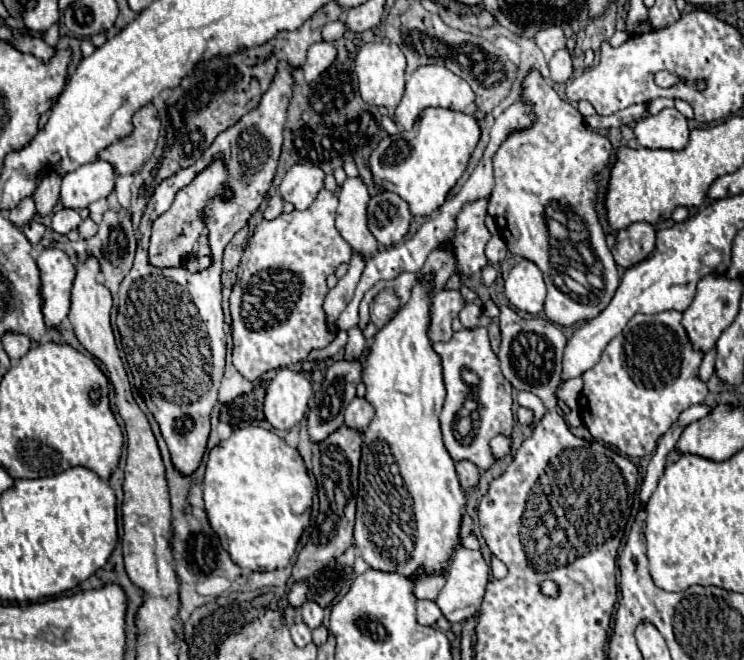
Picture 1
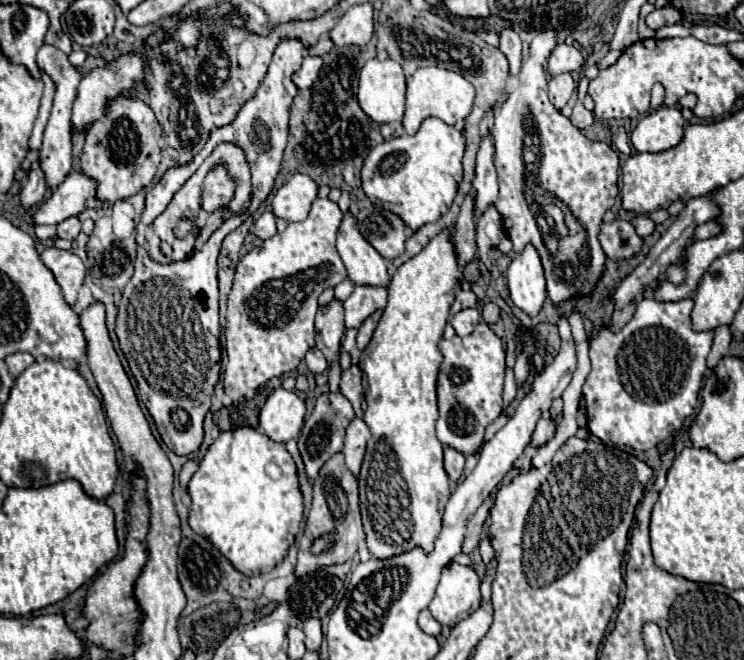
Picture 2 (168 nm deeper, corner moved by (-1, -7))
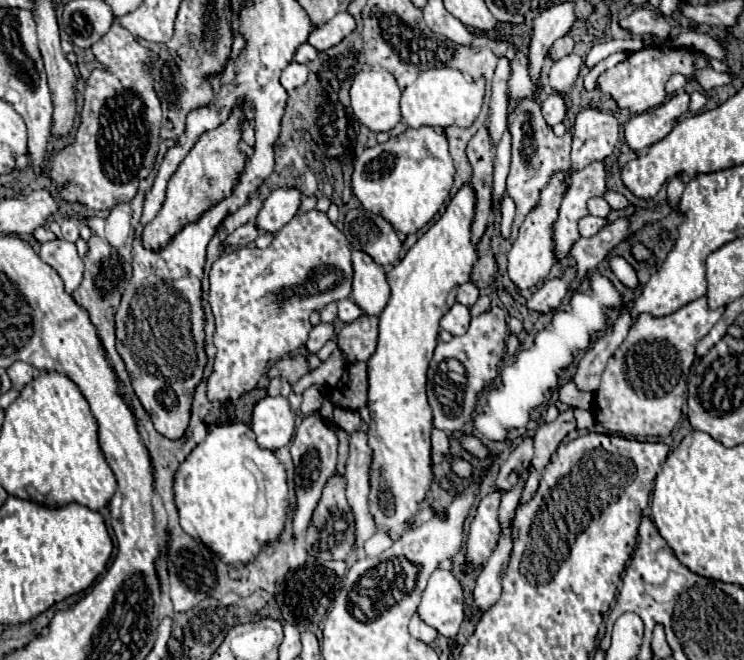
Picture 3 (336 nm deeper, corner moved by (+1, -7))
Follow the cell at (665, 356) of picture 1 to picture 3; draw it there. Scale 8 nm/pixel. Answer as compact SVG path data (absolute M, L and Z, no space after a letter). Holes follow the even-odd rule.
M703 296L665 318L641 314L613 358L609 358L601 376L601 386L595 396L597 422L611 434L627 438L667 436L681 416L687 376L695 360L695 344L717 324L723 312L725 308L709 310L707 298Z

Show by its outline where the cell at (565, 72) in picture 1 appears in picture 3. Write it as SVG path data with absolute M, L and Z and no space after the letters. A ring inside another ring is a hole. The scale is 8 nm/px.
M553 92L541 106L541 112L543 112L543 118L549 126L555 126L559 122L563 122L565 118L565 100L561 94Z

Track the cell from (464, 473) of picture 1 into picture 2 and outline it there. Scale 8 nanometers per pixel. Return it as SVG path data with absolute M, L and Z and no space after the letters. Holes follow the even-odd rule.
M445 448L445 470L451 478L451 482L457 482L465 468L465 456L453 448Z

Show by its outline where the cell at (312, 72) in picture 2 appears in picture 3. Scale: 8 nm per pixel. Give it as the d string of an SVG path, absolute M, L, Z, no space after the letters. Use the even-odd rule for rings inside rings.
M291 62L283 72L281 72L281 84L285 90L293 90L301 84L307 82L307 66L305 64L297 64L297 62Z

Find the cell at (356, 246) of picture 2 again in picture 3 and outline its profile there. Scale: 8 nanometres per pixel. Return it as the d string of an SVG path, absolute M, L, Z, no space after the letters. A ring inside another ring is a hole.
M359 250L353 252L353 302L361 306L363 314L367 316L379 316L381 310L385 310L389 302L389 284L385 280L385 272L379 264L373 262L371 256Z

